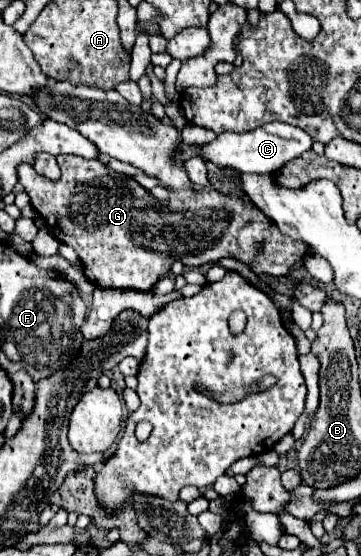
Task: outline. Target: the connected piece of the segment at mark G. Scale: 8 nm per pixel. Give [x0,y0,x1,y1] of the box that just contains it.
[18,157,308,291]

